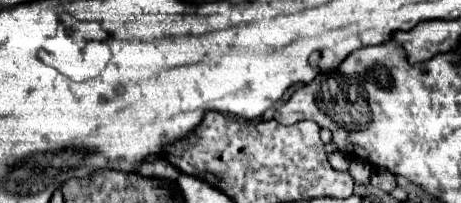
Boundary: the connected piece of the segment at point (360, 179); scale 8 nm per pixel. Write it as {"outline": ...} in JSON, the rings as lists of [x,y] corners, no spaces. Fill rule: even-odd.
{"outline":[[[350,161],[350,175],[352,179],[358,183],[358,185],[366,185],[369,182],[371,176],[371,165],[369,163],[364,163],[364,161]]]}

